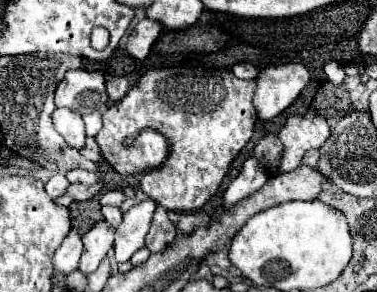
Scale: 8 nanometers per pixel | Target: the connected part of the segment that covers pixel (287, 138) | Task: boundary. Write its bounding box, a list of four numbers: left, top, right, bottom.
[272,116,330,176]

